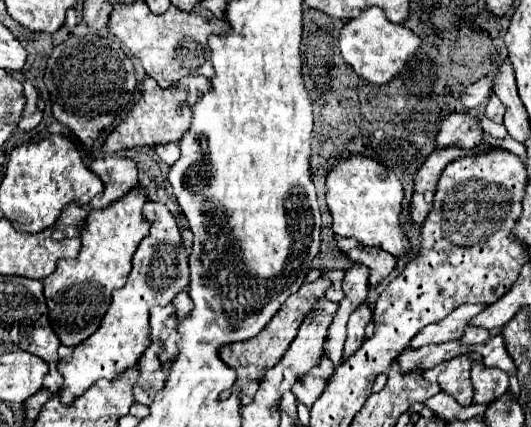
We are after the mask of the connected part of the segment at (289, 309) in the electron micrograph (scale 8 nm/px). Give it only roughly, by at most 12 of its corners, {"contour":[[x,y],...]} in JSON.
{"contour":[[330,280],[302,284],[260,336],[220,348],[236,370],[242,406],[324,296]]}

